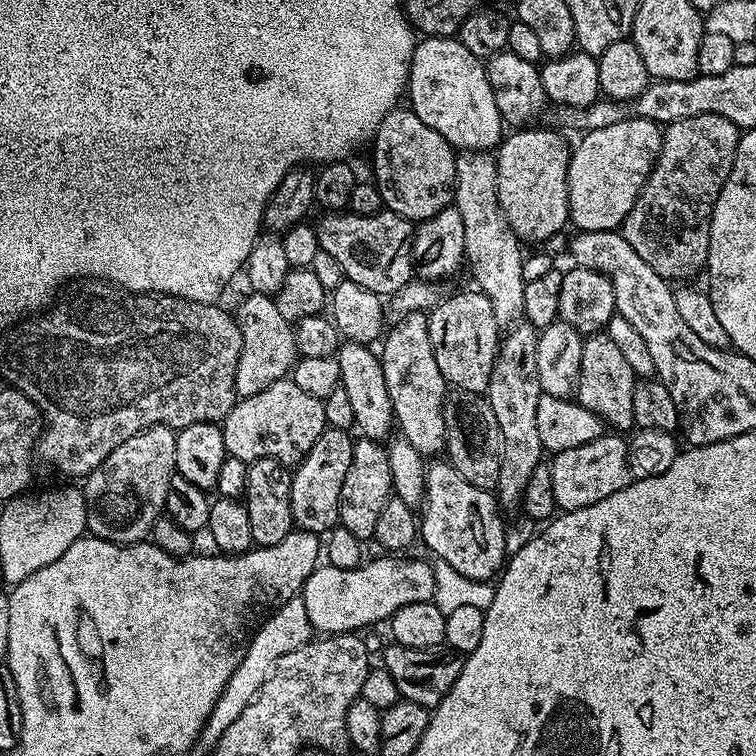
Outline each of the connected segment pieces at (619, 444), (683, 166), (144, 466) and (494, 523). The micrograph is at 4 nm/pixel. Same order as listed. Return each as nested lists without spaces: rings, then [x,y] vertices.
[[[605,434],[586,442],[586,446],[574,446],[574,450],[562,450],[550,460],[550,483],[554,485],[554,502],[560,512],[582,510],[618,494],[631,484],[630,462],[628,461],[629,441],[620,434]]]
[[[694,114],[694,118],[678,118],[667,125],[663,133],[656,164],[646,178],[630,214],[626,214],[622,231],[626,242],[634,246],[635,252],[642,257],[642,262],[646,262],[646,266],[650,266],[650,270],[674,282],[683,272],[703,269],[708,263],[714,206],[718,202],[718,194],[722,194],[722,186],[726,186],[726,178],[730,178],[742,132],[734,122],[730,122],[730,118],[722,118],[722,114]]]
[[[155,424],[153,428],[126,438],[102,466],[95,468],[82,484],[85,502],[88,504],[87,531],[100,540],[109,540],[115,544],[138,544],[151,533],[155,522],[165,511],[166,494],[170,490],[170,478],[176,471],[176,432],[164,424]]]
[[[440,462],[429,463],[426,468],[424,502],[418,512],[419,539],[435,559],[454,566],[458,574],[471,580],[495,581],[509,555],[505,517],[497,497],[489,489],[466,482],[452,464],[436,463]]]

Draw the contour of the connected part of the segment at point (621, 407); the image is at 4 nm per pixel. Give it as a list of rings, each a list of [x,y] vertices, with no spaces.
[[[592,334],[587,337],[582,346],[582,366],[576,379],[574,399],[586,410],[599,416],[609,429],[617,433],[627,433],[627,428],[634,425],[634,390],[636,389],[637,376],[626,358],[610,342],[606,334]]]

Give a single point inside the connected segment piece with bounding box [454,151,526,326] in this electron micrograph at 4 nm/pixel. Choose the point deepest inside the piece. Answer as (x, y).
(492, 250)

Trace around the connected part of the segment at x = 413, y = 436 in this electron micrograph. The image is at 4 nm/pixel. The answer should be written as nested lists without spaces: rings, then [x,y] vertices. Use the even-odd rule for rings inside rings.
[[[411,312],[399,317],[397,324],[387,329],[383,337],[384,349],[379,349],[380,365],[386,378],[386,390],[390,394],[392,415],[399,435],[405,436],[414,450],[421,452],[425,458],[436,458],[445,451],[448,443],[448,422],[444,415],[444,397],[446,395],[446,381],[442,370],[438,370],[438,362],[434,362],[434,350],[430,346],[428,333],[428,318],[424,312]]]

